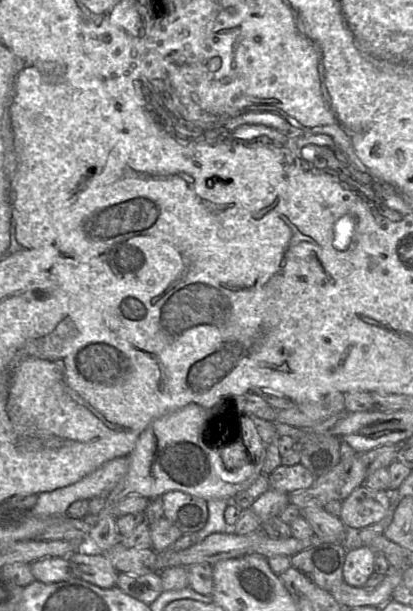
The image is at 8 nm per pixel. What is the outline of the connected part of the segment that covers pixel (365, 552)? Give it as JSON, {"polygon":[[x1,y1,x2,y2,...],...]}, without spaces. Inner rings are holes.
{"polygon":[[368,546,347,549,343,581,351,586,363,587,375,572,375,553,376,551]]}

